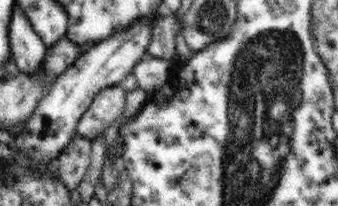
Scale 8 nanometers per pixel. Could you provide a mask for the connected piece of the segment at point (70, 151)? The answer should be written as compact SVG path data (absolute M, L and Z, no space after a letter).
M76 134L59 156L59 178L68 190L74 190L86 179L91 163L91 140Z

